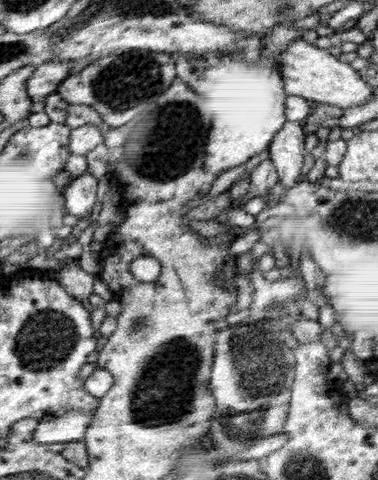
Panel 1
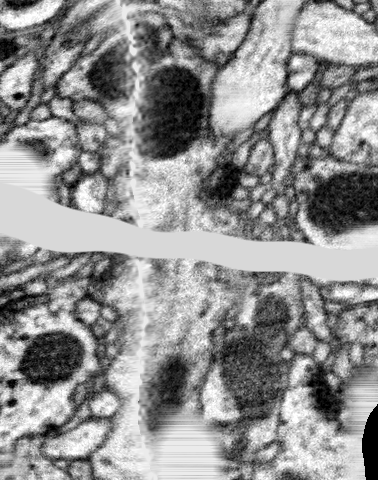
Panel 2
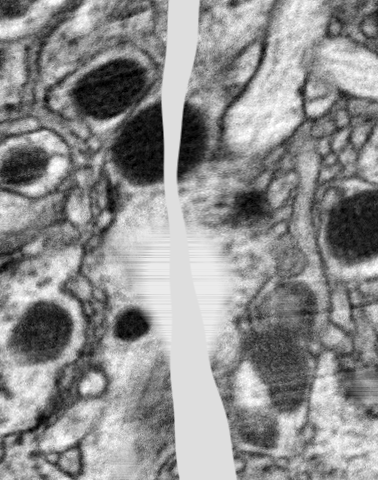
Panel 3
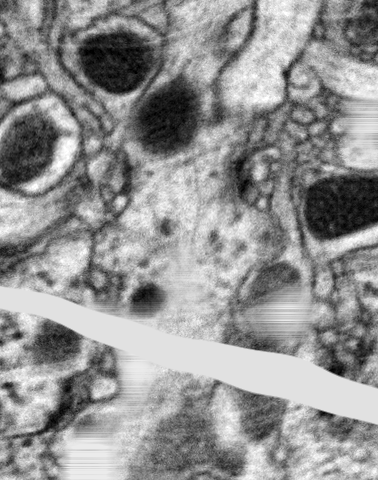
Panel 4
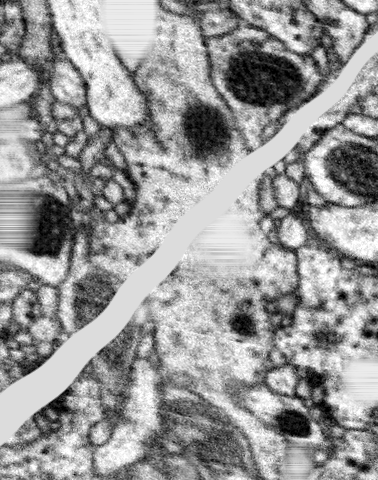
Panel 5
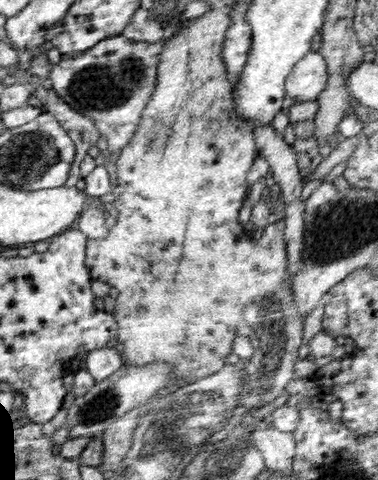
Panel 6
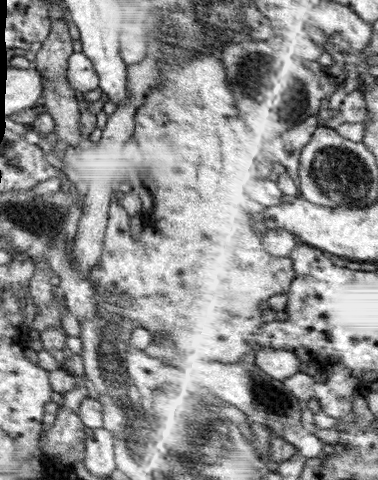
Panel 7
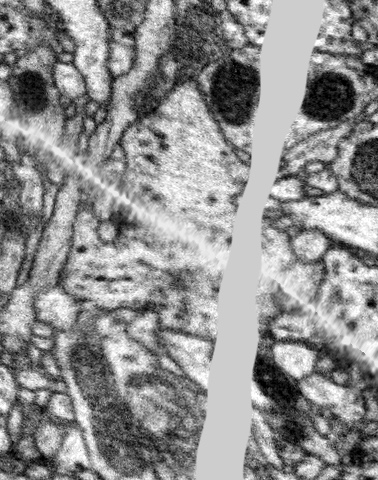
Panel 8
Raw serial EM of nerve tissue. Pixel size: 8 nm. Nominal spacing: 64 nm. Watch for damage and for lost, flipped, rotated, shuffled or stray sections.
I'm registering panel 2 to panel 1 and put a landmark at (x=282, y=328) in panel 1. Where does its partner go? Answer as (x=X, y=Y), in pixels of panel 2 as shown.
(x=274, y=334)

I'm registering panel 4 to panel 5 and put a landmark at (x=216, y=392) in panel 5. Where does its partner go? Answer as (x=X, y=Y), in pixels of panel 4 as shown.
(x=169, y=400)

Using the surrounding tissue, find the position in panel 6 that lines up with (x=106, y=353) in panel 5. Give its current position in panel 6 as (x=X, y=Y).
(x=279, y=349)

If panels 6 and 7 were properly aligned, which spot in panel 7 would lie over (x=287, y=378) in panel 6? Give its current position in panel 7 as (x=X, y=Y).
(x=93, y=373)

